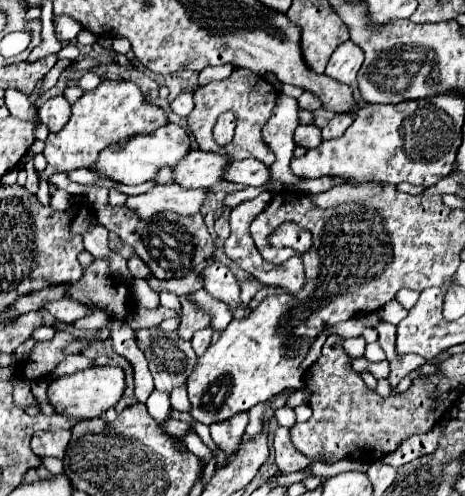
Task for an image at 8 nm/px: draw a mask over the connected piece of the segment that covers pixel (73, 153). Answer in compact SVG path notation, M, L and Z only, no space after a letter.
M104 79L94 91L86 91L72 105L72 117L64 129L48 135L44 149L44 155L48 159L46 175L56 171L74 171L80 167L92 169L102 149L110 147L112 143L122 143L136 133L152 133L166 123L166 111L162 107L150 105L136 83Z

